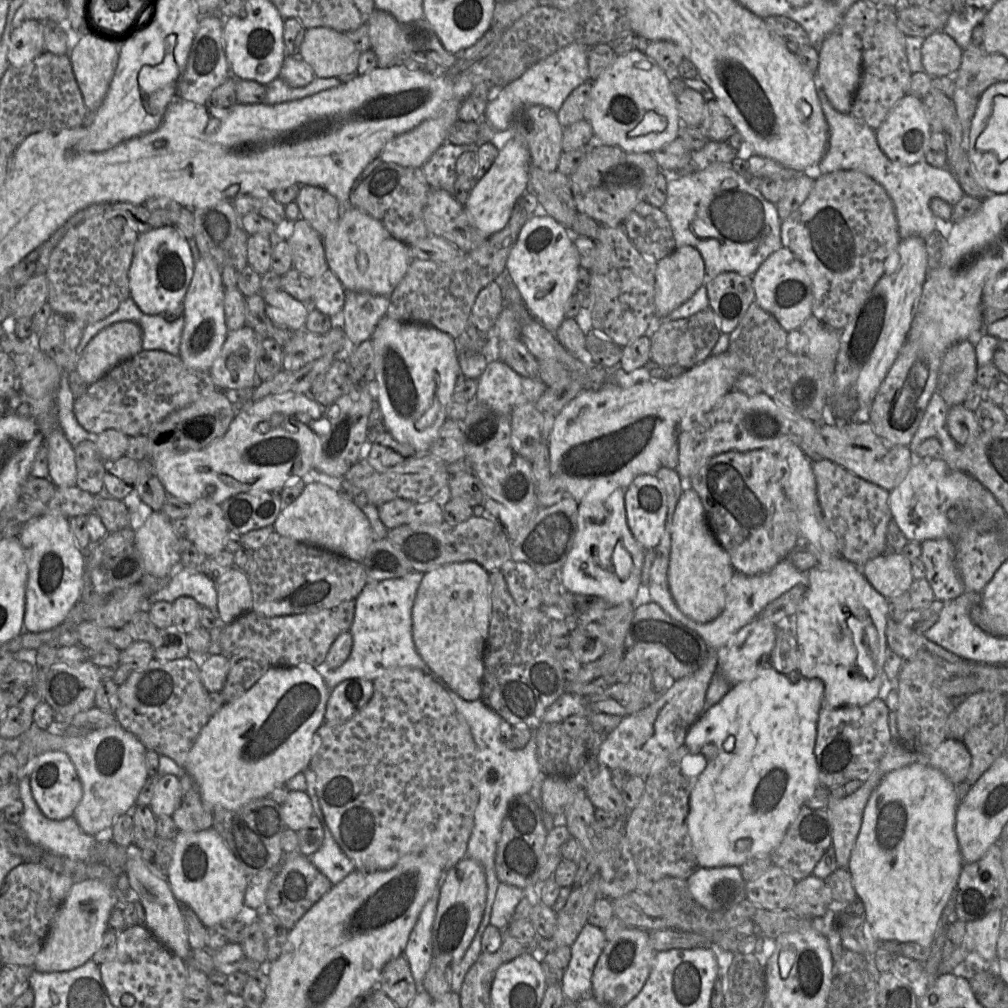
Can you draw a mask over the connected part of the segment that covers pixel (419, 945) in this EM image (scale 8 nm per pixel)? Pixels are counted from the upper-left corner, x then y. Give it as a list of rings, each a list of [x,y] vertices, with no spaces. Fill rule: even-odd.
[[[437,888],[421,910],[403,951],[415,982],[416,994],[423,990],[424,977],[432,965],[432,926],[438,900]]]

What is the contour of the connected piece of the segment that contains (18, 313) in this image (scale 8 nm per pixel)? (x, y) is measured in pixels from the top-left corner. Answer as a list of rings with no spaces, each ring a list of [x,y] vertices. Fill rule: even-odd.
[[[45,273],[35,274],[18,288],[11,320],[32,318],[48,299],[47,278]]]

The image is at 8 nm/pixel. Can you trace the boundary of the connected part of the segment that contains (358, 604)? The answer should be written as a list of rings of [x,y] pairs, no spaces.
[[[412,571],[401,578],[366,583],[355,599],[354,619],[349,630],[353,641],[349,657],[336,669],[321,668],[321,675],[330,690],[346,679],[374,681],[385,672],[400,667],[417,668],[434,676],[417,652],[412,637],[412,608],[423,575]]]

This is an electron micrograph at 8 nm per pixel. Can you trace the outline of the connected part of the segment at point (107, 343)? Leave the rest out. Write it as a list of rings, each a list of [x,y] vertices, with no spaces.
[[[132,321],[114,323],[95,335],[76,362],[75,370],[91,385],[120,362],[142,349],[142,331]]]

